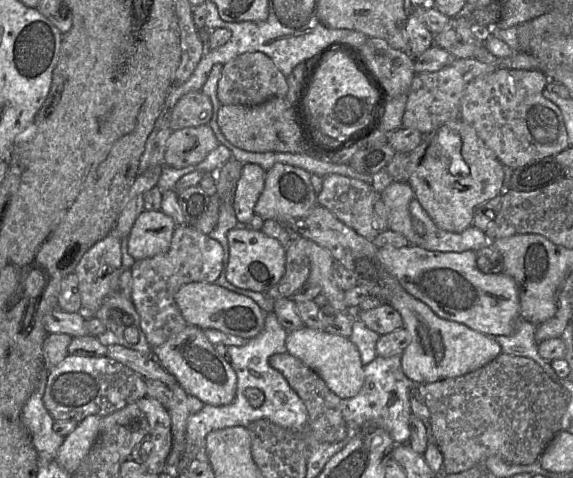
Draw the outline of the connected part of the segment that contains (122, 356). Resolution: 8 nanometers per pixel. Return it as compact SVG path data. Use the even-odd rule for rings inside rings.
M111 341L107 342L105 356L122 363L133 371L139 373L145 380L159 380L167 386L178 383L176 378L166 371L153 356L144 356L133 349L118 345Z

